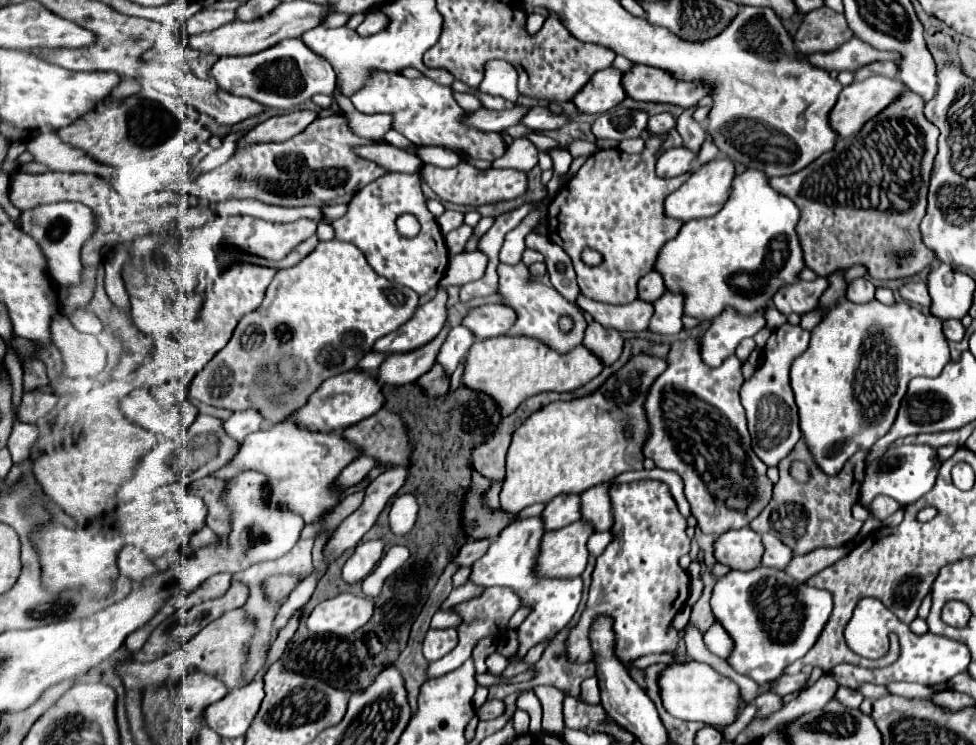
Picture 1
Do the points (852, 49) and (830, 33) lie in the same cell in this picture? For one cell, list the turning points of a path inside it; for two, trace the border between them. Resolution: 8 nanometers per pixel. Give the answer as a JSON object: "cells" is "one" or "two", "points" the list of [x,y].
{"cells":"two","points":[[806,58],[815,52],[825,53],[837,50],[847,40],[854,37]]}

